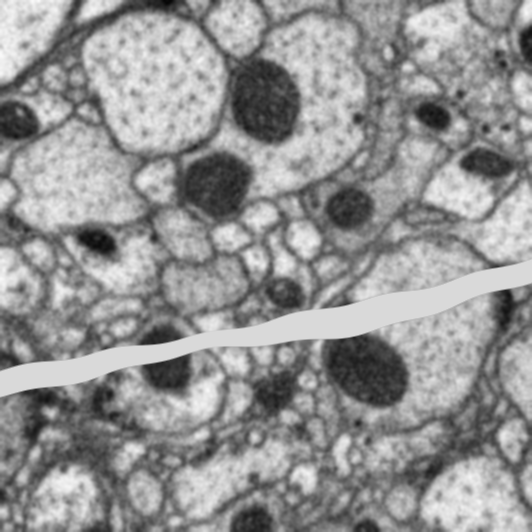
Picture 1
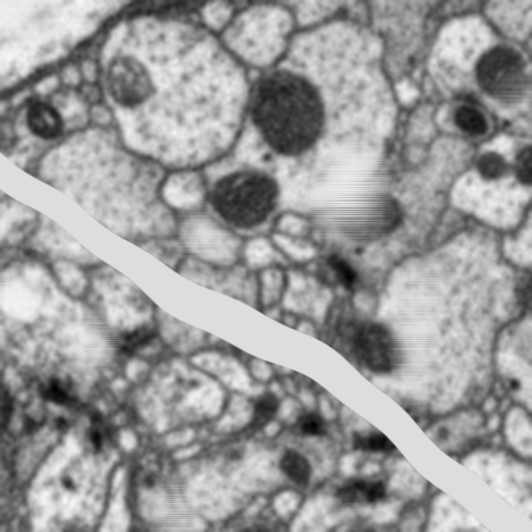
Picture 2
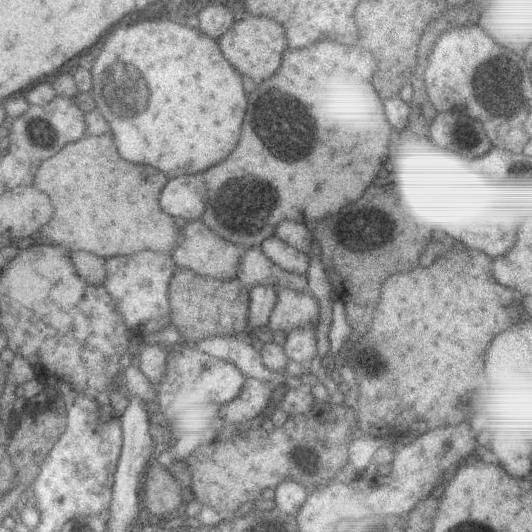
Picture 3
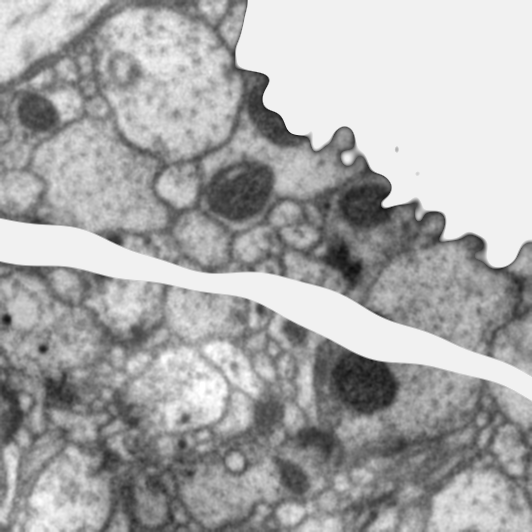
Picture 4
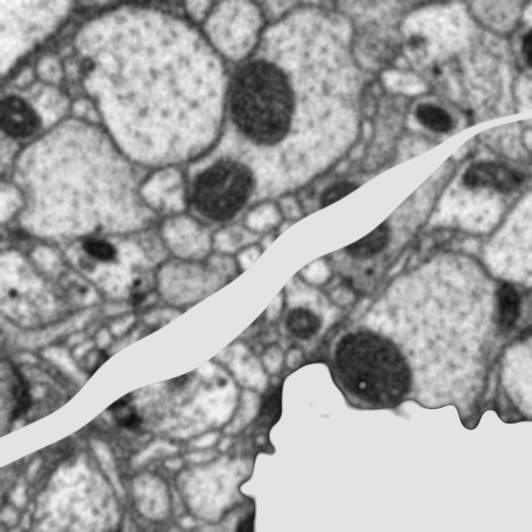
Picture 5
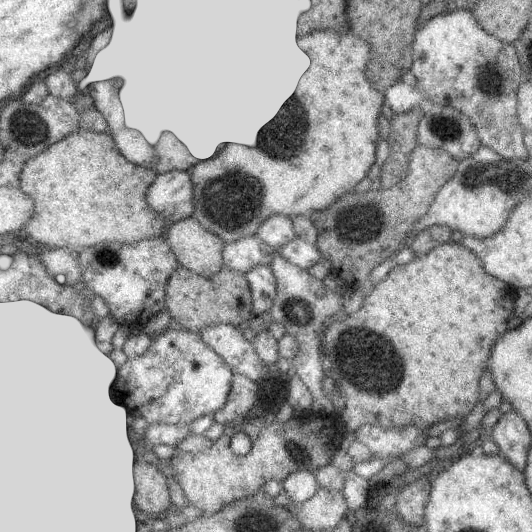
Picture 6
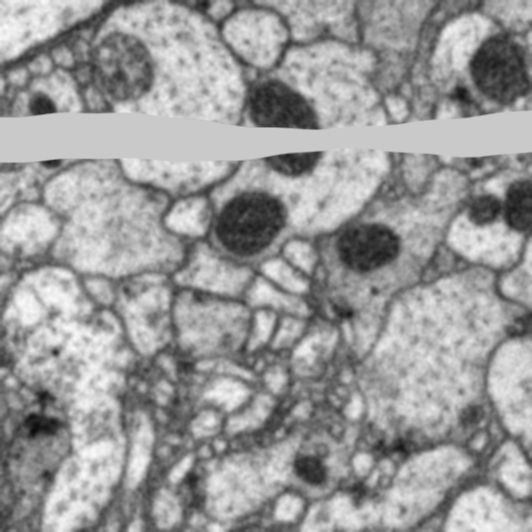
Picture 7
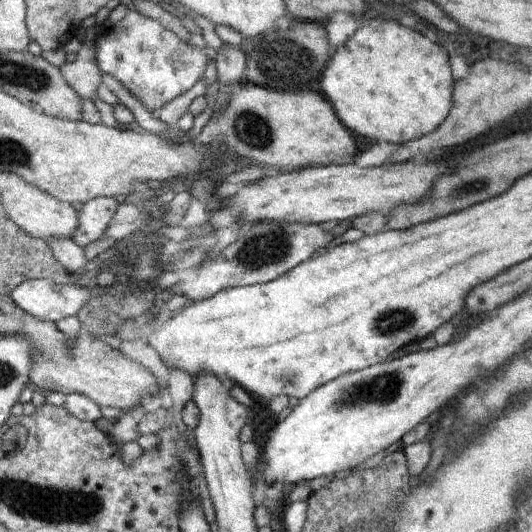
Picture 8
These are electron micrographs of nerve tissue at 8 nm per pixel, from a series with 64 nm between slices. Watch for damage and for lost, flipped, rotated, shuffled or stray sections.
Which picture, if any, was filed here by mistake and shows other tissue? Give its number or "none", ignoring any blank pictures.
8

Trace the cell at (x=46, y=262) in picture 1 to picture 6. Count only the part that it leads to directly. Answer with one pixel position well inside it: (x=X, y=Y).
(x=64, y=264)

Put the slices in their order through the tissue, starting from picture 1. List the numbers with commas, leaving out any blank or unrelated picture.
1, 5, 6, 4, 2, 3, 7

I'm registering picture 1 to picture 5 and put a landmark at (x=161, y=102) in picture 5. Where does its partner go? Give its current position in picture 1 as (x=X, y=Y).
(x=162, y=99)

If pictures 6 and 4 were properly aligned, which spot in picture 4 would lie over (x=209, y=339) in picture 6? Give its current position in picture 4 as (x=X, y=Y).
(x=207, y=348)

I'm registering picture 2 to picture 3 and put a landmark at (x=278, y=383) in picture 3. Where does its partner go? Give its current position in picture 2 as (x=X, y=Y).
(x=268, y=397)

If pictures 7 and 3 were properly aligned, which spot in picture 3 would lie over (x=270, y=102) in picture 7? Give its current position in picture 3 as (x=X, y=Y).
(x=271, y=113)

